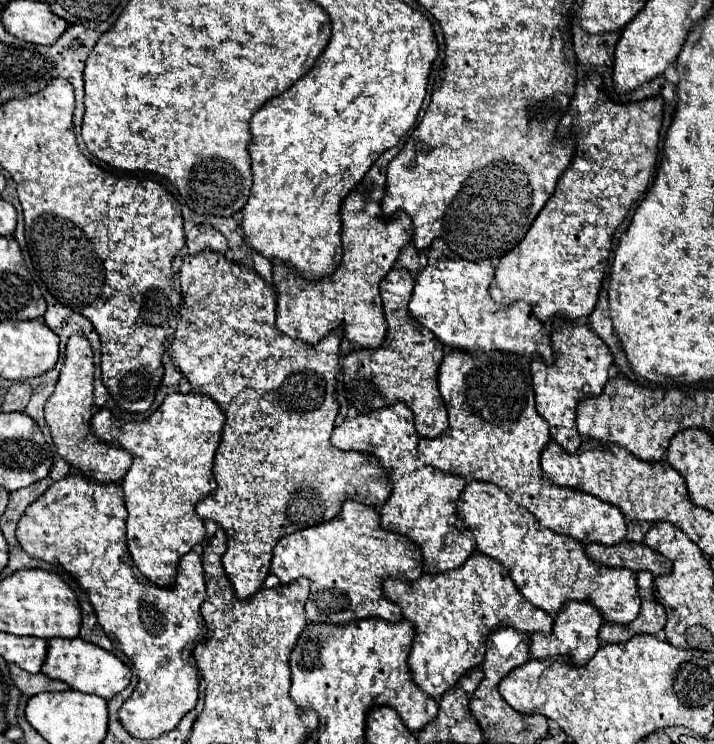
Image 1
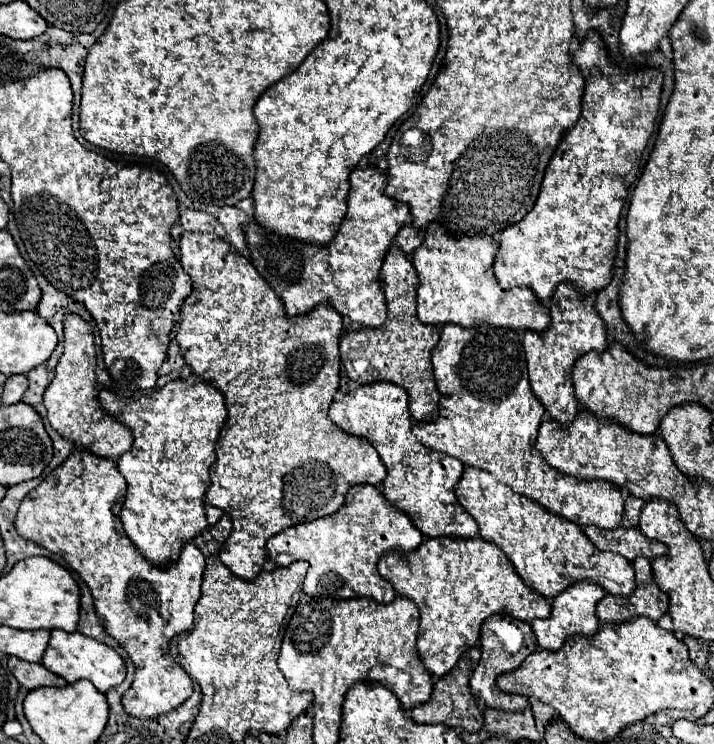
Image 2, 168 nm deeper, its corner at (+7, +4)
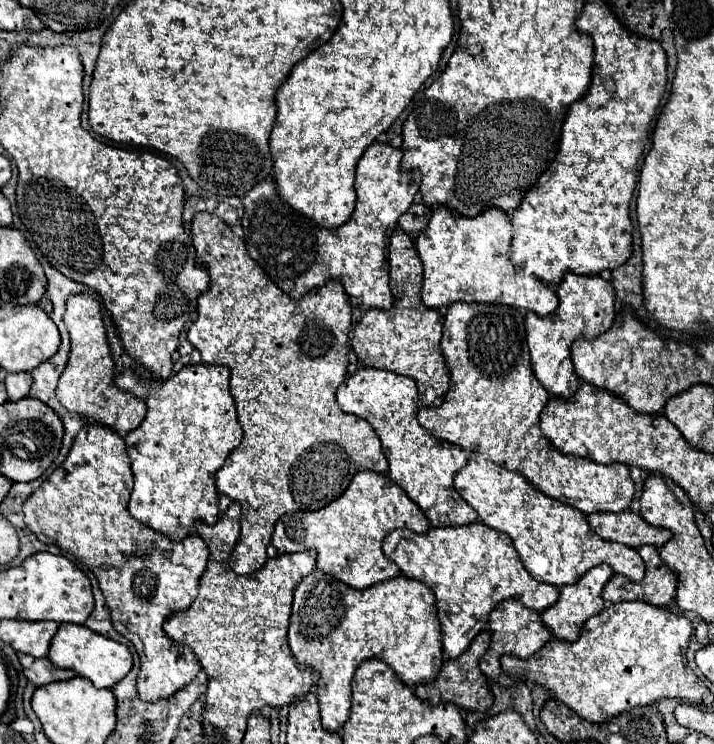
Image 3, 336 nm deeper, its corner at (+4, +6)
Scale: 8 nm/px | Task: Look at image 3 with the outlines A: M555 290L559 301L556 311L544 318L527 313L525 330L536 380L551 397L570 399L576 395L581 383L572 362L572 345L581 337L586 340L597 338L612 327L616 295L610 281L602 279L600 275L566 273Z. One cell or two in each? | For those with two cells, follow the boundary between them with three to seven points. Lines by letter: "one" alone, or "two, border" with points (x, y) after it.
A: one

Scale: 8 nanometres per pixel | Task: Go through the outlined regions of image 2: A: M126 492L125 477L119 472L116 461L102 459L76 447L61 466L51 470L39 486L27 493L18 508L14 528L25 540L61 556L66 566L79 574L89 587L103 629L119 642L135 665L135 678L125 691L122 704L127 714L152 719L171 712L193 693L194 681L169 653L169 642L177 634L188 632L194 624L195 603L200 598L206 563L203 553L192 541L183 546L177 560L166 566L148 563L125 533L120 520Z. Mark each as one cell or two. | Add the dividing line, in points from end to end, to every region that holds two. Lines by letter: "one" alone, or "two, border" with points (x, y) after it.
A: one

